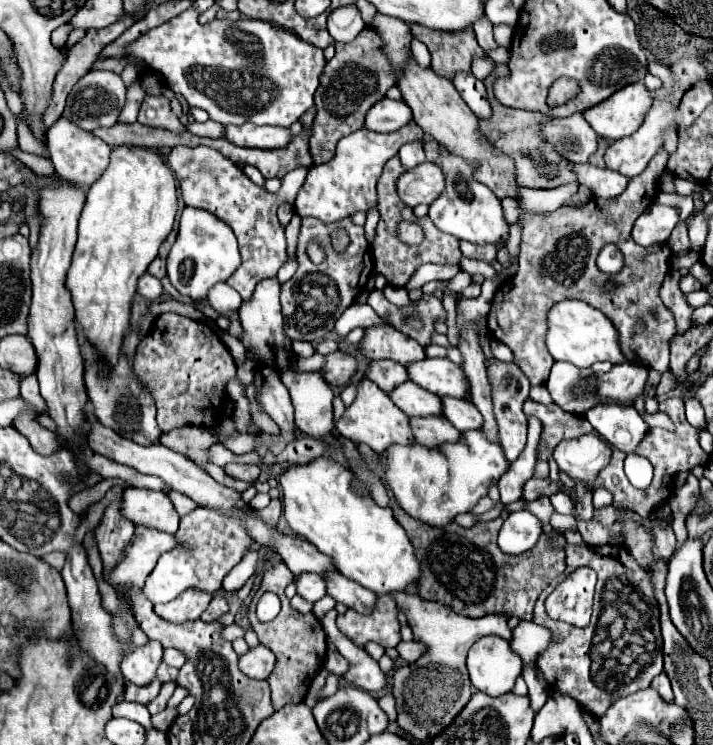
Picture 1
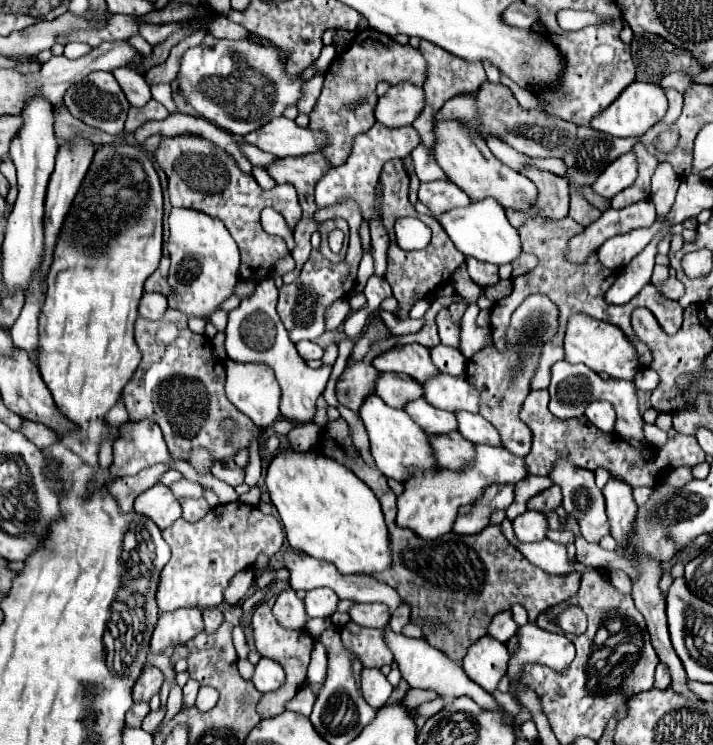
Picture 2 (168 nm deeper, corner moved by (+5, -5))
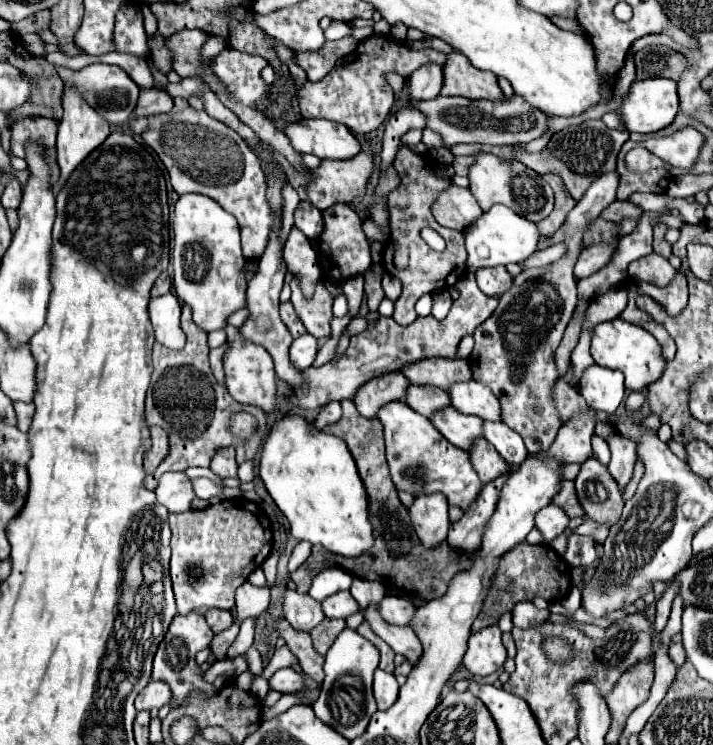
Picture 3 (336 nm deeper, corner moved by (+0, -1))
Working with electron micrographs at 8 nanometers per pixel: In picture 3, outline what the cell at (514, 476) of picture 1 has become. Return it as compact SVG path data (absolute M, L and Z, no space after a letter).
M501 475L501 477L493 479L493 483L483 485L481 493L471 503L471 507L463 513L463 517L457 523L451 525L449 537L447 537L447 543L451 547L463 549L463 551L473 551L481 545L485 527L497 507L497 499L501 497L501 487L507 479L509 479L507 475Z

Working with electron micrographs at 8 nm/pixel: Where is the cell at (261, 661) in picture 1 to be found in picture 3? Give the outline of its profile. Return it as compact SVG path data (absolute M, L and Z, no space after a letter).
M285 667L271 675L269 687L279 693L297 693L303 689L303 677L299 673L295 673L291 667Z

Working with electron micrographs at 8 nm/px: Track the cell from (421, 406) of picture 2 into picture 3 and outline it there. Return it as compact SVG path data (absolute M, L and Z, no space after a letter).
M443 407L441 411L435 411L429 421L433 427L455 447L459 449L469 449L475 439L481 437L481 417L475 415L465 415L459 413L453 407Z

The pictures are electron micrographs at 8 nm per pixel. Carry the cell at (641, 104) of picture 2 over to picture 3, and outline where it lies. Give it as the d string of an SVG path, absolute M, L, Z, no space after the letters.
M661 77L635 81L629 87L627 97L621 101L621 107L617 109L617 113L621 117L621 125L629 133L655 133L655 131L667 127L675 119L677 111L679 111L677 83L671 79L661 79Z

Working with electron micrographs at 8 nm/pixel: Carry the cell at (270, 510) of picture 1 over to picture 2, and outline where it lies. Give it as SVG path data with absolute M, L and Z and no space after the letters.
M234 501L226 505L218 505L210 509L206 517L202 517L196 523L188 523L184 519L174 521L170 527L162 531L164 541L172 549L172 557L166 563L162 575L160 575L160 585L158 585L158 607L160 611L176 611L180 607L196 607L196 609L210 609L218 607L224 601L224 591L230 585L230 579L244 569L254 567L256 557L262 553L266 557L272 557L280 551L284 543L284 533L274 515L264 515L258 507Z

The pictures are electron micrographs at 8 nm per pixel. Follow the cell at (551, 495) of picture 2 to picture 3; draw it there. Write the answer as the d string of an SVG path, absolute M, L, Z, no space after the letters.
M561 481L561 487L559 487L559 493L553 497L553 503L561 509L565 509L565 513L569 517L583 517L583 509L577 501L577 495L575 495L575 485L573 481Z

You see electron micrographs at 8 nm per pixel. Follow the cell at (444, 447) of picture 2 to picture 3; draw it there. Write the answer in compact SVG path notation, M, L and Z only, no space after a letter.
M483 437L477 439L467 453L469 453L469 457L471 457L473 469L477 471L479 479L481 479L483 483L489 483L489 481L493 481L495 477L507 473L507 463L505 463L505 459L499 457L499 455L497 455L497 449L495 449L489 441L485 441Z

